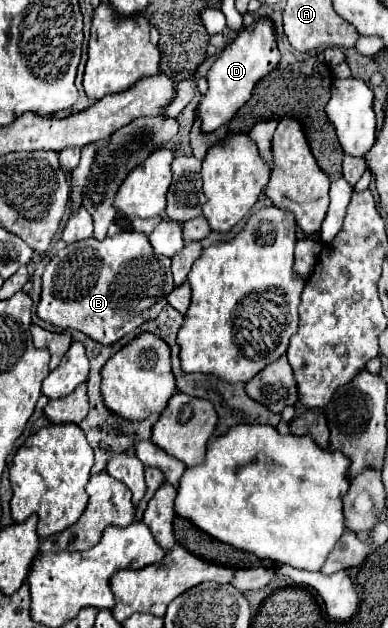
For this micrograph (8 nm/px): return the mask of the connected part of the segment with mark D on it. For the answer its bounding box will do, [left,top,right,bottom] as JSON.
[197,18,279,132]

